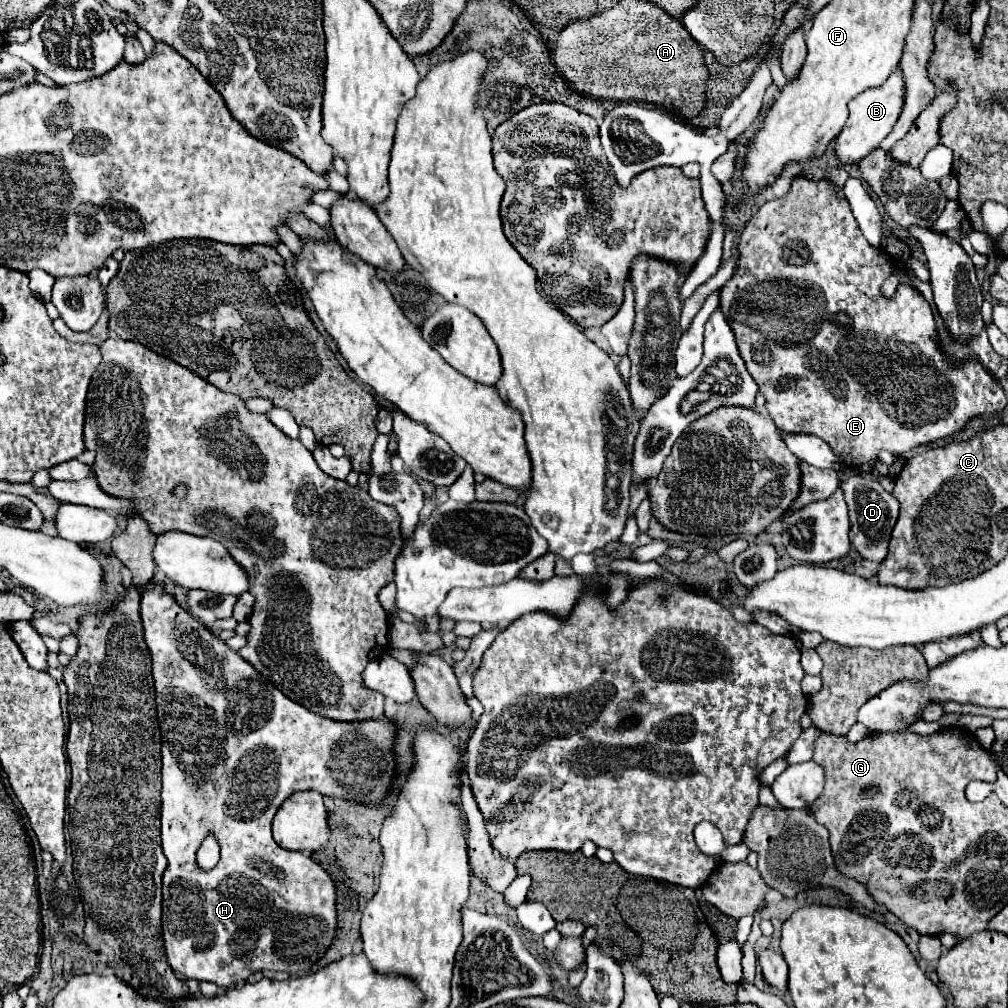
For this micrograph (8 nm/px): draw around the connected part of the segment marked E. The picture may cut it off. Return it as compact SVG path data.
M803 175L793 179L791 191L781 197L781 199L769 199L765 201L765 205L761 205L751 221L745 225L739 243L737 243L737 267L733 277L721 287L719 293L719 307L723 311L723 315L727 317L737 347L739 347L739 355L745 361L747 371L751 373L751 377L755 379L759 393L765 397L765 407L771 415L771 419L775 421L777 429L781 433L787 435L817 435L821 439L825 439L833 451L841 457L841 461L849 467L859 467L863 463L871 463L877 461L877 455L881 449L891 451L895 455L907 453L923 443L931 443L937 439L945 439L945 437L953 437L957 431L961 431L967 421L973 415L983 415L983 417L993 417L995 413L999 413L1005 405L1007 405L1007 397L1003 393L1003 387L997 387L995 379L989 375L989 371L979 363L979 361L967 361L961 365L947 361L947 357L939 351L937 347L937 333L935 333L935 321L933 321L933 313L929 303L925 301L925 297L907 285L899 285L897 293L893 297L883 297L881 295L881 285L885 283L885 279L891 275L891 271L895 269L895 263L891 261L891 257L883 251L883 249L875 249L867 243L867 239L863 237L849 201L839 199L835 189L827 183L827 181L809 181Z

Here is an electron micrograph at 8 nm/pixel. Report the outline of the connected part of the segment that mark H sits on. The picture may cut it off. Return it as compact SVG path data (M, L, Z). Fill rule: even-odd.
M151 581L145 585L143 599L141 599L141 619L145 627L145 641L151 651L153 659L153 677L155 677L155 691L157 691L157 719L163 735L163 807L161 807L161 847L163 855L167 857L169 865L163 873L163 941L165 941L165 955L173 969L173 973L179 979L197 979L197 981L211 981L219 987L229 987L233 983L245 983L251 973L271 969L271 971L285 971L285 973L303 973L317 963L323 953L329 949L335 937L335 885L329 877L329 873L315 863L309 855L287 851L279 847L271 835L271 821L279 805L287 799L287 795L295 791L309 791L315 789L329 797L341 797L341 799L357 799L365 803L379 803L389 797L389 787L393 783L395 763L393 763L393 737L395 737L395 725L389 719L381 721L363 721L363 723L335 723L333 719L313 715L299 703L293 703L287 699L277 687L273 687L249 661L245 661L237 651L229 649L225 641L215 637L205 625L201 625L189 611L185 611L177 599L165 591L159 583ZM207 833L213 833L219 839L221 845L221 859L219 863L203 871L197 861L195 853L201 845L201 841L207 837Z

